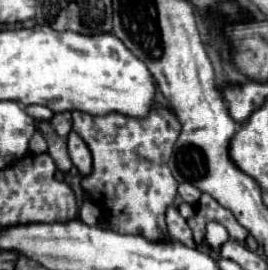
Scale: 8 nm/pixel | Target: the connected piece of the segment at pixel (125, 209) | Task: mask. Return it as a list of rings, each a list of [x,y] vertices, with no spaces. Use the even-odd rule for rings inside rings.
[[[152,105],[150,113],[142,119],[126,117],[120,113],[108,113],[102,117],[94,117],[88,113],[74,111],[72,113],[72,129],[86,141],[92,153],[92,173],[82,179],[82,187],[88,193],[90,201],[100,205],[106,213],[106,227],[116,233],[142,235],[148,241],[168,241],[166,233],[166,207],[174,201],[178,181],[172,177],[168,169],[168,159],[172,155],[172,147],[182,131],[178,117],[164,105]]]

